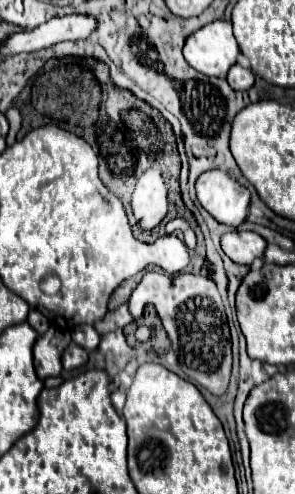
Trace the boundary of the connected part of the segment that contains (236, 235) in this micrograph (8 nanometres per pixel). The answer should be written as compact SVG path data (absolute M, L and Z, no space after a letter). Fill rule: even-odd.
M229 232L221 238L221 246L235 264L249 266L255 258L263 258L267 242L255 232Z

